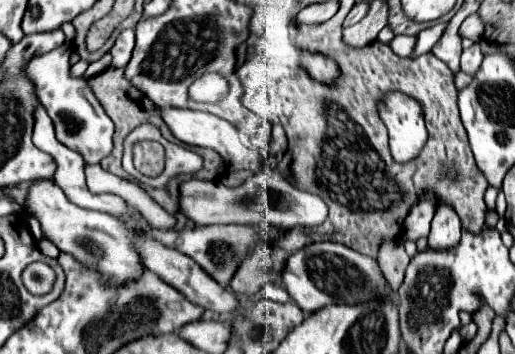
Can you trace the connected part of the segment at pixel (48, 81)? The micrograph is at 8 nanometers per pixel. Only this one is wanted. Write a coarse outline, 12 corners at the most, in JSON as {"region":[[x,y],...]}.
{"region":[[72,46],[26,66],[56,138],[86,164],[112,152],[114,122]]}

